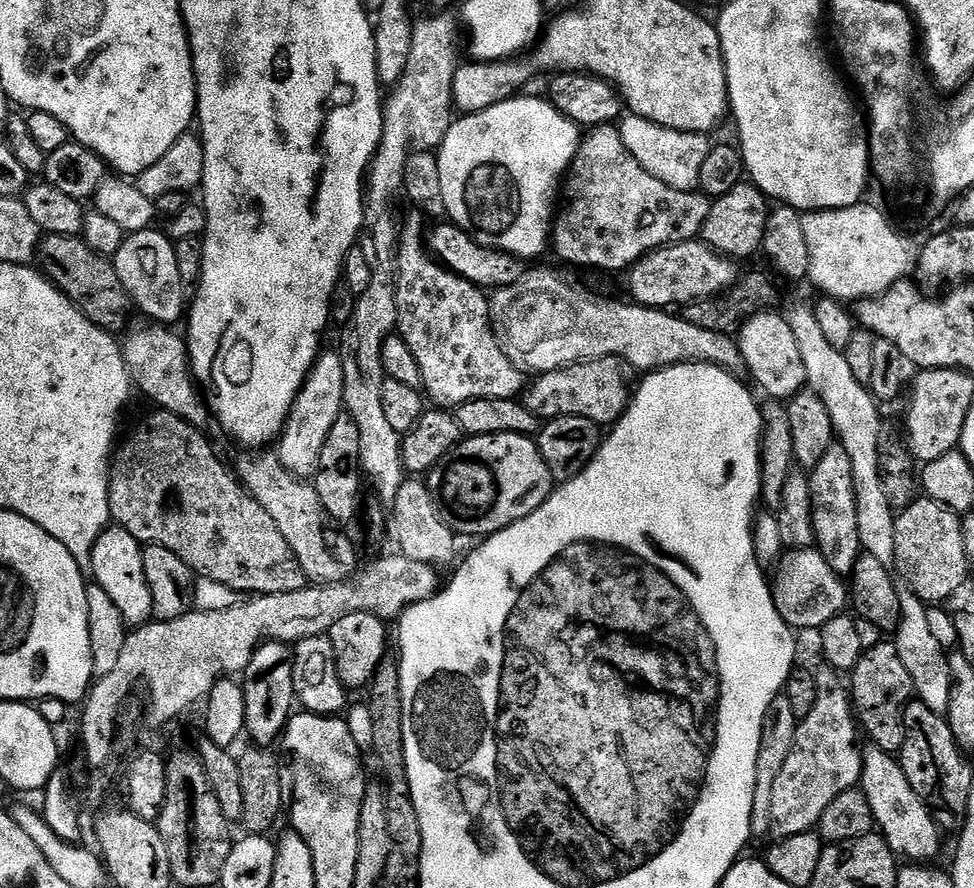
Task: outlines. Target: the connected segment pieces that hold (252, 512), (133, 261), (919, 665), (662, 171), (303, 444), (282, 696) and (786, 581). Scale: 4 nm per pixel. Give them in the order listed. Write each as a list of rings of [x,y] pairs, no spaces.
[[[156,410],[153,413],[148,424],[138,425],[111,457],[106,481],[106,508],[116,519],[113,521],[130,530],[141,545],[157,544],[170,550],[170,554],[178,554],[197,577],[222,582],[222,586],[230,586],[230,590],[238,590],[249,597],[302,590],[306,586],[304,571],[298,566],[298,558],[294,558],[286,538],[282,538],[278,531],[274,518],[270,518],[256,499],[248,495],[229,465],[227,468],[216,457],[211,442],[200,433],[203,431],[170,412]]]
[[[145,230],[125,235],[118,254],[114,257],[116,273],[126,290],[129,301],[148,315],[149,321],[165,326],[176,326],[186,316],[186,287],[179,273],[175,243],[163,231]]]
[[[910,590],[900,593],[900,623],[896,625],[894,635],[898,658],[902,658],[902,666],[906,666],[906,670],[910,672],[915,695],[926,706],[930,706],[930,710],[947,713],[952,689],[948,656],[946,650],[938,646],[938,641],[933,637],[928,621],[928,608],[924,601]]]
[[[631,114],[625,115],[618,127],[630,154],[634,154],[634,158],[647,172],[654,174],[658,182],[666,182],[666,186],[683,192],[699,189],[702,162],[706,162],[710,147],[709,137],[705,133],[670,130],[666,126]]]
[[[321,351],[312,371],[304,380],[300,393],[294,398],[284,431],[278,437],[278,455],[289,474],[297,478],[308,478],[315,473],[322,446],[326,446],[326,438],[330,435],[330,426],[334,426],[334,422],[344,411],[342,358],[339,351]]]
[[[269,640],[254,650],[242,673],[244,689],[244,732],[252,735],[256,746],[272,746],[281,739],[288,717],[293,715],[296,695],[292,689],[292,665],[289,645]]]
[[[815,547],[794,548],[785,551],[784,555],[780,557],[779,564],[775,565],[775,572],[776,580],[774,576],[770,584],[772,597],[776,603],[778,614],[793,630],[799,630],[799,628],[819,630],[824,627],[826,622],[830,622],[830,618],[841,615],[849,607],[849,585],[845,583],[841,576],[834,574],[834,570],[830,570],[830,565],[826,563],[826,558],[822,558],[822,554],[816,551]]]

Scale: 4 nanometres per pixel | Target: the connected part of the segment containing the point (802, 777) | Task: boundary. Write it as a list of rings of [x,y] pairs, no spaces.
[[[821,666],[815,673],[818,698],[814,698],[810,714],[798,721],[790,754],[778,778],[774,778],[774,790],[770,790],[768,830],[776,840],[813,831],[822,814],[826,814],[826,806],[830,806],[838,794],[860,783],[862,736],[849,689],[845,681],[844,684],[840,681],[843,680],[841,673],[835,668]]]

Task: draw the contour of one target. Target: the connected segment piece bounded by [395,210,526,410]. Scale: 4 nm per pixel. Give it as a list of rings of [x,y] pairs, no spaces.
[[[410,211],[400,225],[400,249],[396,255],[396,327],[395,331],[410,346],[418,370],[422,372],[422,388],[433,405],[455,410],[459,404],[478,398],[519,397],[526,388],[526,376],[498,346],[488,315],[489,297],[485,289],[445,268],[426,247],[426,220],[419,211]]]

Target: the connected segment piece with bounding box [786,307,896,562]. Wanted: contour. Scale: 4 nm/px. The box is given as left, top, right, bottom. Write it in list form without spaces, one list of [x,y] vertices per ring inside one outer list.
[[[811,307],[796,308],[792,313],[787,313],[786,319],[790,330],[794,332],[794,342],[798,342],[798,351],[802,353],[802,366],[806,366],[808,371],[807,387],[816,392],[818,398],[822,398],[826,410],[830,412],[835,439],[846,450],[846,454],[850,454],[850,466],[854,466],[854,494],[858,506],[858,538],[861,549],[879,560],[895,561],[896,516],[892,503],[886,498],[886,490],[882,490],[878,466],[878,442],[882,431],[878,401],[862,382],[854,378],[854,370],[850,370],[843,351],[826,342],[818,327],[816,313]]]

